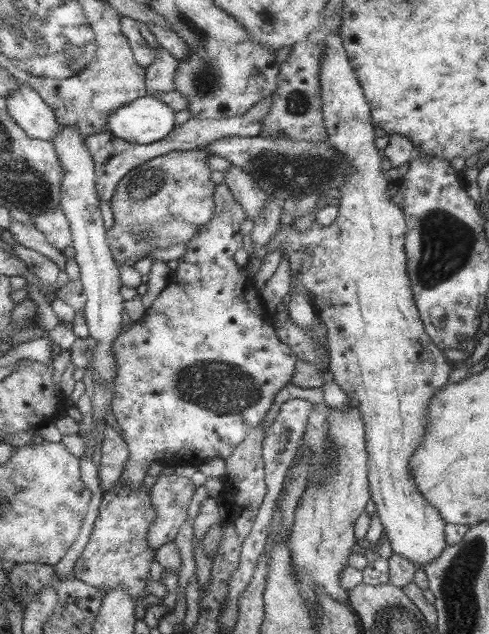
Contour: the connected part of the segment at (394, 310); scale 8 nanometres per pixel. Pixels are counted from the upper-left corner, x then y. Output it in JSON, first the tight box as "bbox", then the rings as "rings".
{"bbox":[263,31,451,569],"rings":[[[328,31],[327,34],[327,47],[323,49],[320,58],[320,95],[322,98],[322,115],[325,125],[326,133],[328,134],[327,141],[338,154],[342,154],[344,158],[350,160],[350,168],[352,173],[345,178],[345,184],[339,186],[339,216],[335,218],[333,224],[329,226],[319,226],[317,222],[313,222],[313,226],[309,226],[307,230],[303,232],[297,232],[295,226],[291,221],[291,225],[281,228],[271,240],[269,244],[265,246],[263,253],[271,253],[277,251],[281,247],[283,251],[282,257],[285,257],[289,261],[289,270],[291,275],[290,282],[290,294],[294,292],[306,292],[313,300],[313,306],[316,308],[316,313],[323,321],[325,329],[328,330],[326,336],[326,344],[329,350],[329,367],[328,372],[331,378],[337,381],[337,384],[349,395],[349,398],[355,399],[359,403],[360,411],[363,413],[365,424],[367,425],[366,440],[367,451],[369,456],[369,476],[368,480],[371,482],[372,500],[376,504],[376,511],[380,516],[380,521],[385,528],[386,535],[390,542],[392,554],[398,554],[404,556],[409,562],[412,562],[416,568],[423,569],[424,566],[432,563],[432,560],[439,558],[439,555],[448,547],[447,533],[444,528],[447,526],[447,522],[440,513],[439,509],[433,508],[431,504],[425,500],[423,493],[419,491],[419,485],[416,484],[415,477],[409,475],[412,471],[412,458],[416,452],[416,448],[420,446],[420,442],[424,438],[426,428],[428,426],[429,406],[431,406],[431,398],[439,392],[441,387],[447,384],[447,378],[449,378],[449,372],[451,372],[451,366],[447,364],[447,358],[443,356],[443,350],[439,350],[438,346],[435,346],[431,342],[431,337],[425,334],[423,330],[424,322],[420,320],[420,312],[418,308],[415,308],[413,297],[415,294],[412,292],[412,281],[407,278],[407,260],[405,260],[404,241],[407,239],[407,218],[404,216],[403,210],[394,200],[391,200],[387,196],[387,178],[386,174],[383,174],[383,168],[381,168],[381,154],[375,146],[375,128],[373,125],[375,122],[371,122],[372,107],[371,102],[364,95],[363,85],[360,83],[360,77],[357,76],[355,67],[352,64],[352,59],[348,55],[347,49],[344,47],[344,39],[342,31]]]}

